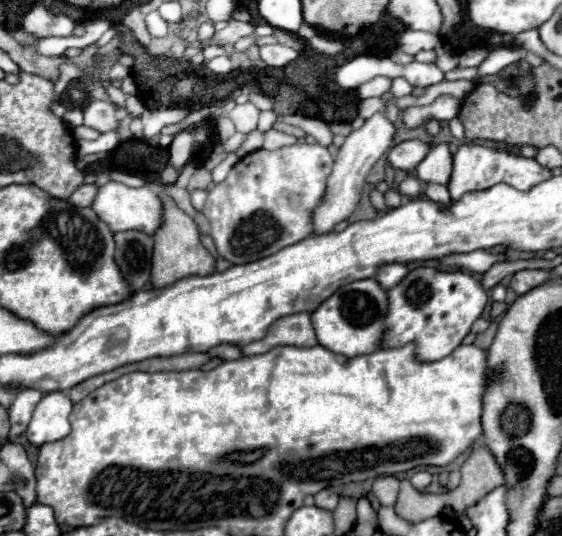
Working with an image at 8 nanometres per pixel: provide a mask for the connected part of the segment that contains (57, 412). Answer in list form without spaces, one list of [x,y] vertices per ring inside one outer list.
[[[49,392],[43,396],[43,400],[37,404],[31,424],[27,428],[27,440],[33,446],[43,446],[47,442],[55,442],[65,438],[69,428],[69,412],[71,412],[71,400],[65,392]]]

